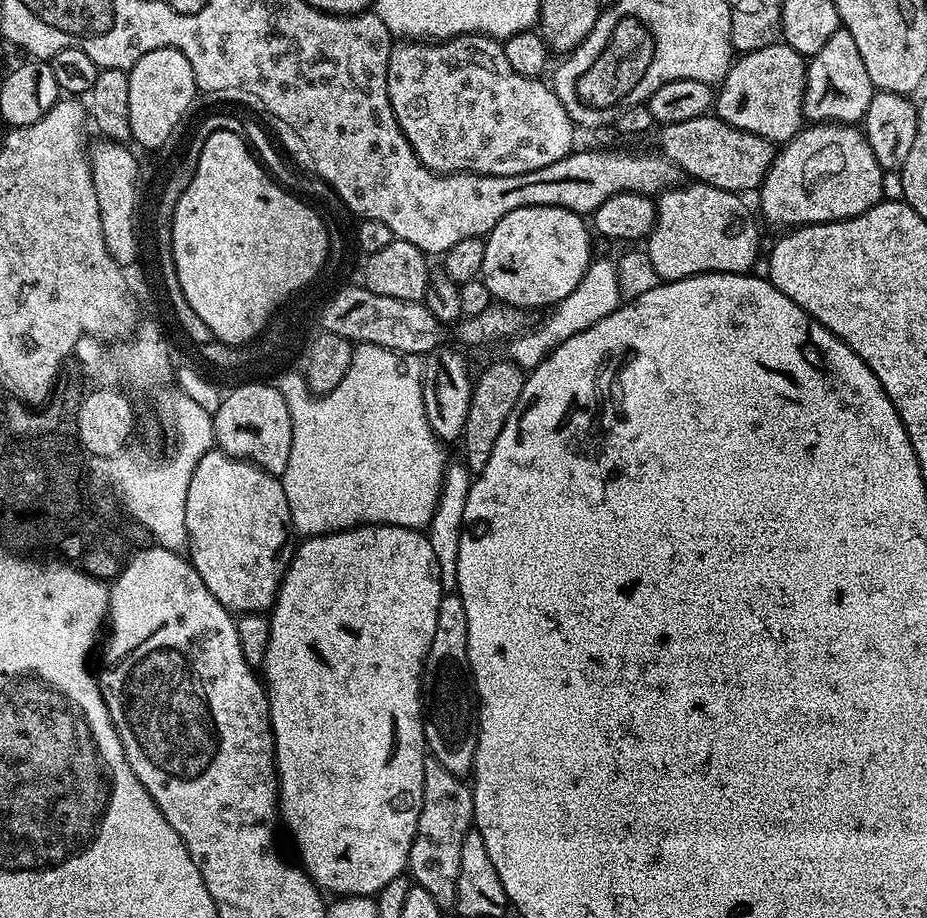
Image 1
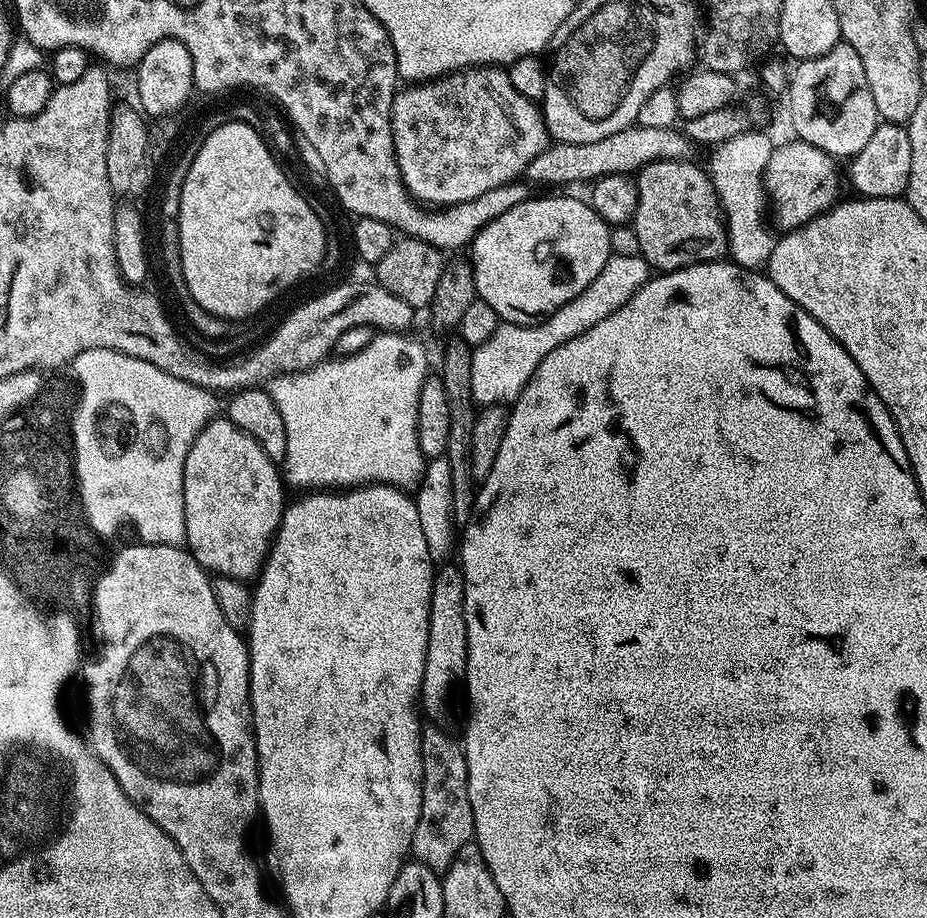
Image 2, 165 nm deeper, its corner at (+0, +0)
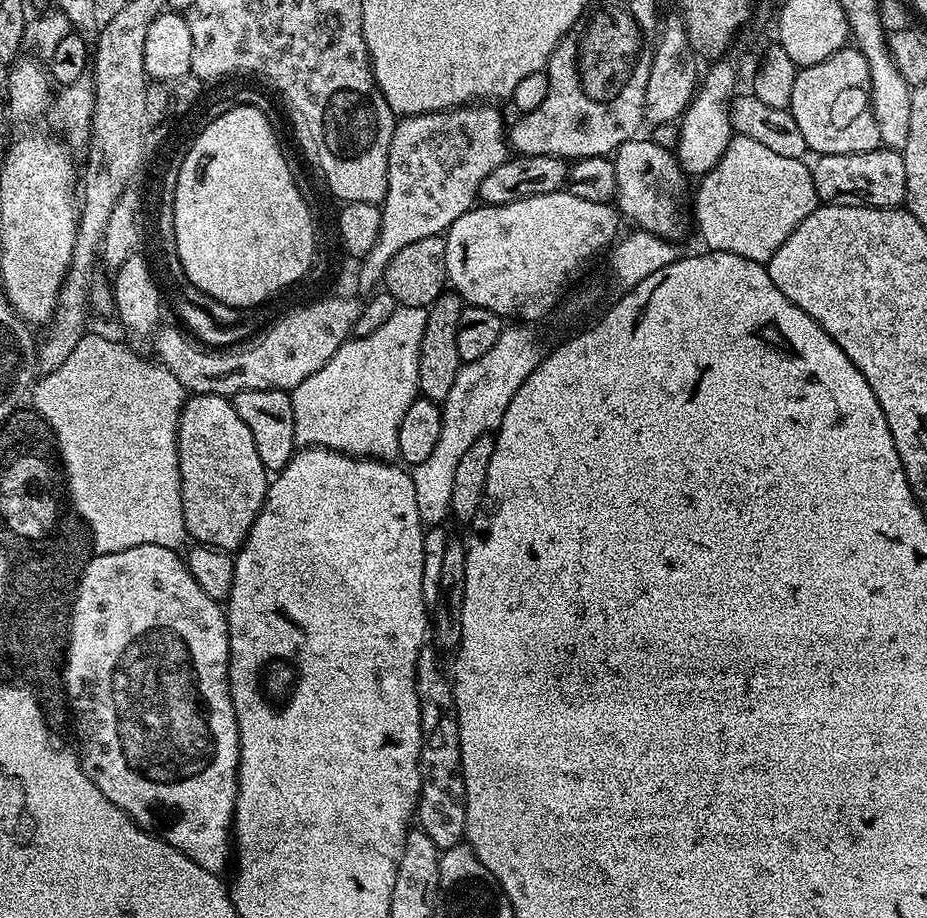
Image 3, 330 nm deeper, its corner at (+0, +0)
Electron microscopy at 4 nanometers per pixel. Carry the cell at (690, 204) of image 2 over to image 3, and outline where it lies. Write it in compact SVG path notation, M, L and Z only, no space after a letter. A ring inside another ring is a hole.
M633 138L614 153L618 174L618 190L614 201L625 221L633 220L642 232L652 232L666 240L679 241L684 232L684 180L686 173L669 149L658 146L650 138Z

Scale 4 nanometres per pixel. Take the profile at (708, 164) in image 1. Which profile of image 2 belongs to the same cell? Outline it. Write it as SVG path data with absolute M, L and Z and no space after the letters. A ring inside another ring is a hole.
M633 126L610 134L610 138L598 138L598 142L581 144L549 143L548 147L526 166L523 179L529 185L537 184L540 190L564 190L567 184L584 184L602 178L606 174L639 173L640 169L655 160L678 160L690 148L689 141L675 127Z

